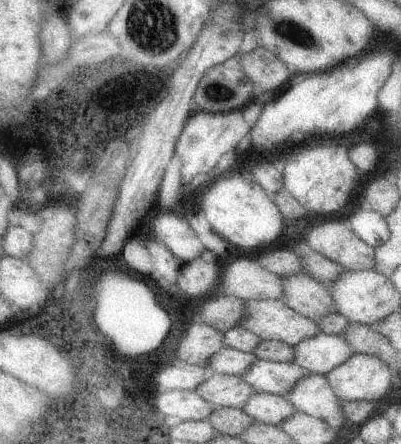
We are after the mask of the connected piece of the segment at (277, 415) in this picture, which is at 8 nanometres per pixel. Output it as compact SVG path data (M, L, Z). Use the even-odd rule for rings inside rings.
M255 394L241 410L255 422L267 426L279 426L297 412L297 408L287 398L273 394Z

